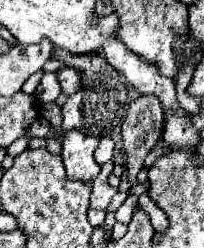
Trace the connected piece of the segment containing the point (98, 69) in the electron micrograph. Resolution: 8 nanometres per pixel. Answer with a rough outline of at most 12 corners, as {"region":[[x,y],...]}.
{"region":[[99,54],[53,58],[83,74],[61,108],[61,132],[121,142],[127,84]]}

